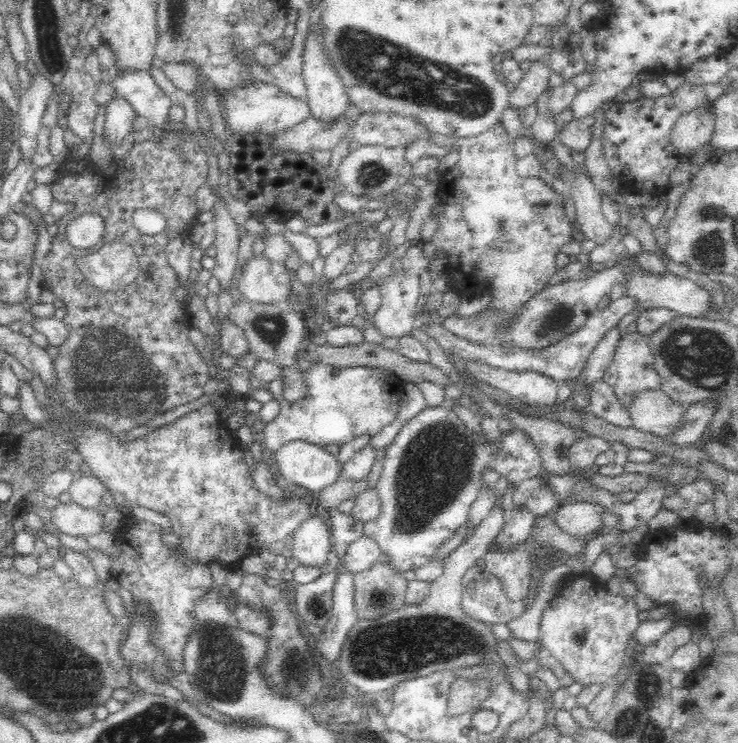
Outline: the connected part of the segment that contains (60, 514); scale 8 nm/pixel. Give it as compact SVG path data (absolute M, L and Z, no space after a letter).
M76 501L56 502L50 511L50 524L59 532L74 537L88 538L104 529L103 516L99 510L85 507Z

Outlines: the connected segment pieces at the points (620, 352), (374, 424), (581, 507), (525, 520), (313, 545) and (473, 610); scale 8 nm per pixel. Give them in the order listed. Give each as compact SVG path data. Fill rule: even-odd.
M638 332L626 333L602 379L612 387L625 409L630 406L635 392L660 387L648 337Z
M316 363L305 371L298 371L303 377L305 398L291 402L285 398L286 379L279 374L267 383L273 399L280 403L280 411L274 420L265 423L262 445L268 456L277 451L285 442L306 439L316 444L343 445L362 433L374 434L392 424L399 412L399 401L403 395L404 382L398 376L381 368L354 366L338 368Z
M590 502L564 503L554 510L555 523L572 538L587 540L604 529L601 506Z
M514 506L509 512L504 528L495 538L496 545L508 553L519 545L528 544L534 517L526 506Z
M313 512L293 534L292 557L301 565L326 570L332 562L329 536L326 522Z
M480 563L462 578L461 607L468 617L491 625L507 625L526 610L524 602L510 602L504 596L498 579Z

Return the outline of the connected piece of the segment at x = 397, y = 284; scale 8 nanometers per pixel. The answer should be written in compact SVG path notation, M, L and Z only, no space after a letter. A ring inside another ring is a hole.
M397 274L380 289L382 302L373 315L374 328L383 340L406 337L416 328L421 301L420 278Z

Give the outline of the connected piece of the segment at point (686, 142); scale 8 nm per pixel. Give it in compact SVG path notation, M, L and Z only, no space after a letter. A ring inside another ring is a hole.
M696 107L683 112L671 128L671 142L680 155L691 156L711 140L715 118L712 113Z

